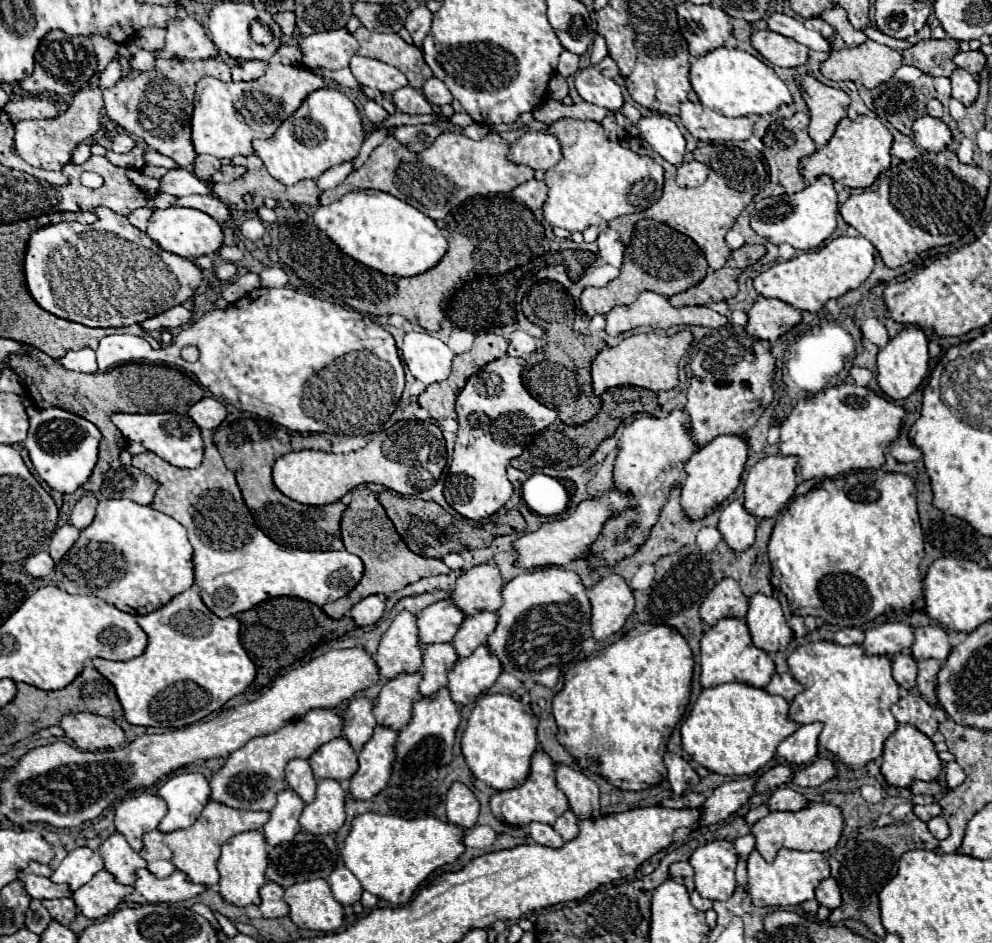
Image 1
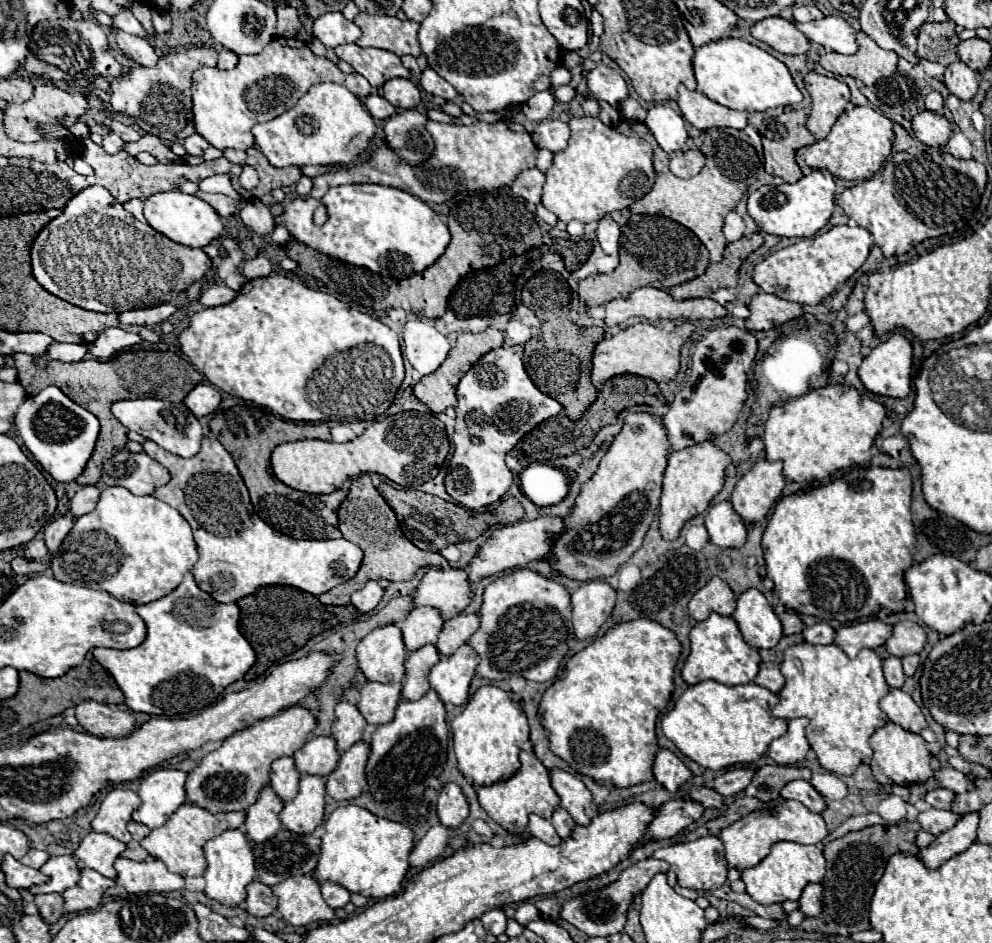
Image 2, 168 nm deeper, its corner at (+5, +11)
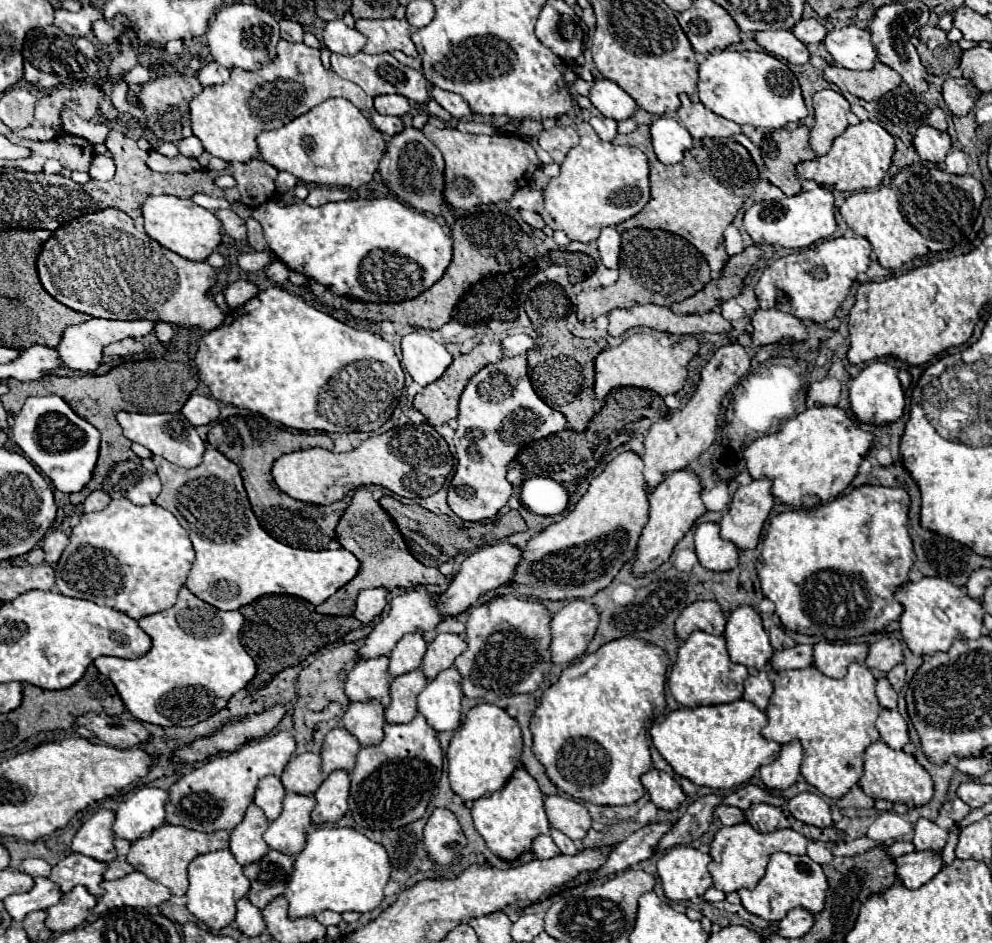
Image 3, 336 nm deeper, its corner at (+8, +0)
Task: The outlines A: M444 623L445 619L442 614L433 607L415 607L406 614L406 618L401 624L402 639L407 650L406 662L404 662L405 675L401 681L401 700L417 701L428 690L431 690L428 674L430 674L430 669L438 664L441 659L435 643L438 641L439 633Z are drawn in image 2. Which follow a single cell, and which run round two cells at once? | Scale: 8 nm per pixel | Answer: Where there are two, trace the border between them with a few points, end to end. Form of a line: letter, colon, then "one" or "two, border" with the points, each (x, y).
A: two, border (434, 645), (424, 644), (412, 652), (407, 652)

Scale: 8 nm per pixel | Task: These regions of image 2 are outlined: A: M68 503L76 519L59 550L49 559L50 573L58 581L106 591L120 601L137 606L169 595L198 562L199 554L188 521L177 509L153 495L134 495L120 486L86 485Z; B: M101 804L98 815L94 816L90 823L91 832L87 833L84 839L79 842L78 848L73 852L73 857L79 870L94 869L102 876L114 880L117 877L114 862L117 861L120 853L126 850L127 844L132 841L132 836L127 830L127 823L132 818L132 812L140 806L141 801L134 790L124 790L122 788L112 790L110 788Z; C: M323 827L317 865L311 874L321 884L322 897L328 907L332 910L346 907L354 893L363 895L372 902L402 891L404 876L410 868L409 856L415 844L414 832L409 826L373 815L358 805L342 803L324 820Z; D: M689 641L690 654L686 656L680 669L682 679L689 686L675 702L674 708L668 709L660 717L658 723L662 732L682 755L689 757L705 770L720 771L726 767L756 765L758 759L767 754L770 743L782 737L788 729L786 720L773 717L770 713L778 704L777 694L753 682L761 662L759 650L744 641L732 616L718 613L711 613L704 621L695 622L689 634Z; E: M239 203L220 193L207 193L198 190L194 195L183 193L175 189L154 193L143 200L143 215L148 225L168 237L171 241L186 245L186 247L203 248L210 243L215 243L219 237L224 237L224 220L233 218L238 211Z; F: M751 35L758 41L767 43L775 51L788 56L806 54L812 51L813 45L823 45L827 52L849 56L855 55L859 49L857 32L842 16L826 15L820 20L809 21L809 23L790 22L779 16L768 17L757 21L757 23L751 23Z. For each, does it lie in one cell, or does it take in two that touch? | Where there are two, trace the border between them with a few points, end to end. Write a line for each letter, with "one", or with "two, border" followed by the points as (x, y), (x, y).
A: two, border (102, 487), (95, 507), (76, 518)
B: two, border (91, 832), (105, 832), (126, 844)
C: two, border (321, 884), (326, 880), (336, 882), (351, 893)
D: two, border (752, 682), (729, 685), (717, 680), (706, 679), (689, 686)
E: two, border (195, 193), (210, 205), (224, 219)
F: two, border (794, 22), (793, 24), (805, 35), (812, 45)

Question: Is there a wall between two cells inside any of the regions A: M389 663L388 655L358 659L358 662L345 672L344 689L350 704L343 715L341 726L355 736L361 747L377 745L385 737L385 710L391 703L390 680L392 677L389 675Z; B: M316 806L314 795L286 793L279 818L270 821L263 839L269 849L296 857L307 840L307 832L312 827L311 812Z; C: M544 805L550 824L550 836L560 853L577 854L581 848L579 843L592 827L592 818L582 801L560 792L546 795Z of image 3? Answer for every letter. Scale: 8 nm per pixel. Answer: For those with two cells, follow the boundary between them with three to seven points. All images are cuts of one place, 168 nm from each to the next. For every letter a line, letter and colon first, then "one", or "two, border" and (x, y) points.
A: two, border (350, 701), (374, 698), (385, 707)
B: one
C: two, border (550, 829), (553, 827), (558, 828), (579, 842)

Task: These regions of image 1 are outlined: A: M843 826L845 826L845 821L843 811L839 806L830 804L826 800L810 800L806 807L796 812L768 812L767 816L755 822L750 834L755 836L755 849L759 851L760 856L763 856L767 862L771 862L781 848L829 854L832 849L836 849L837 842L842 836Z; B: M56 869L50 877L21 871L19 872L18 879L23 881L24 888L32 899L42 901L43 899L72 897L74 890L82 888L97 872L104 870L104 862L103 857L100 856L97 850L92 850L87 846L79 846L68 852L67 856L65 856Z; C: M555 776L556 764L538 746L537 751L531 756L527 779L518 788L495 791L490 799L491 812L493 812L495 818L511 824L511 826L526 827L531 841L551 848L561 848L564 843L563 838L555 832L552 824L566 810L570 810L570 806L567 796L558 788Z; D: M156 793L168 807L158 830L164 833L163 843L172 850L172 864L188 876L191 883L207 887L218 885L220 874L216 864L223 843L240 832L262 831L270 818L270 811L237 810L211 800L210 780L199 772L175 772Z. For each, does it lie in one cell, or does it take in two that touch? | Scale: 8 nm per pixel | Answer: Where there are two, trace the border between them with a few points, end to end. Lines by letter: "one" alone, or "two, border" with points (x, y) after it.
A: one
B: two, border (50, 877), (52, 881), (64, 882), (72, 891)
C: two, border (551, 825), (534, 820), (525, 826)
D: two, border (211, 800), (204, 806), (192, 824), (164, 833)

